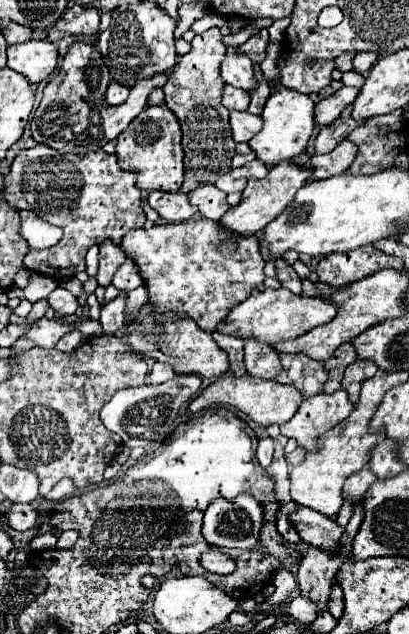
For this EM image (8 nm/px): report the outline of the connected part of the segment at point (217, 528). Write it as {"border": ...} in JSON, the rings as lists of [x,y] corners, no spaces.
{"border":[[[243,493],[233,501],[215,499],[209,503],[203,519],[203,537],[213,547],[235,547],[235,549],[263,549],[259,543],[259,529],[263,523],[261,503],[251,495]]]}

